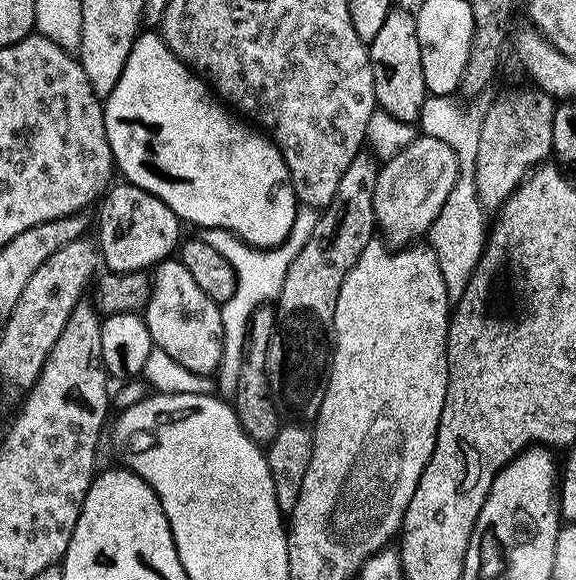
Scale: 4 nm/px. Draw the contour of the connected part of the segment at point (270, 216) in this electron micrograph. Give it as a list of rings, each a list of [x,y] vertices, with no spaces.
[[[158,31],[139,32],[129,50],[120,80],[105,99],[103,121],[116,169],[179,168],[177,211],[180,221],[187,223],[188,220],[199,230],[224,228],[252,248],[264,250],[278,248],[291,233],[297,215],[297,201],[291,175],[278,146],[262,131],[232,115],[210,87],[176,58]]]

